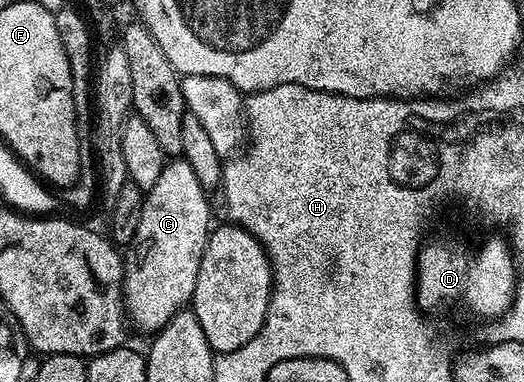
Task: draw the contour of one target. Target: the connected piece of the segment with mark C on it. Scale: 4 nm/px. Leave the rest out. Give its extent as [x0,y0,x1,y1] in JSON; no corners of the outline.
[123,158,213,334]

